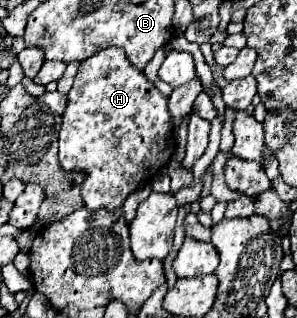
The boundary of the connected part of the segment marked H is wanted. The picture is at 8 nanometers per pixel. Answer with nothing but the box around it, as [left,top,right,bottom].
[58,48,176,210]

